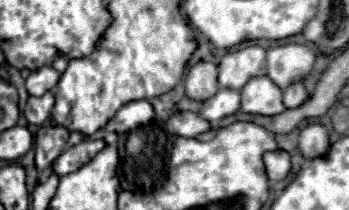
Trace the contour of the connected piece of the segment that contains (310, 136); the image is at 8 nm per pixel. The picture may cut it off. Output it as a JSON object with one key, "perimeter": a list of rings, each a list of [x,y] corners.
{"perimeter":[[[309,124],[299,134],[299,152],[303,158],[323,156],[329,148],[329,130],[323,124]]]}

